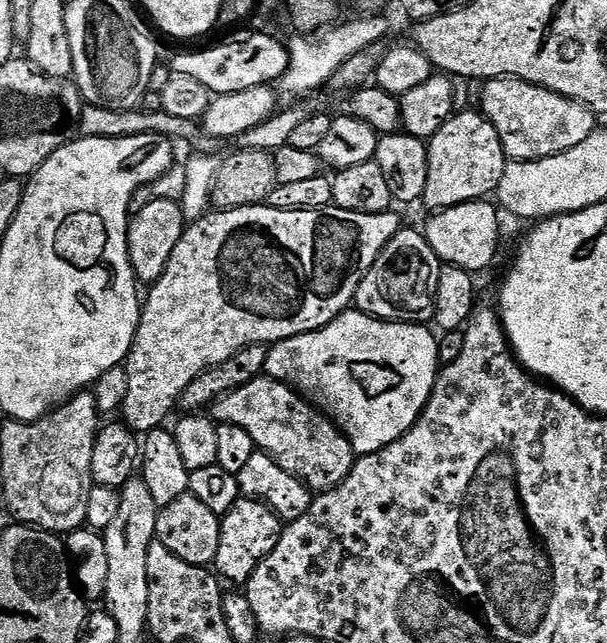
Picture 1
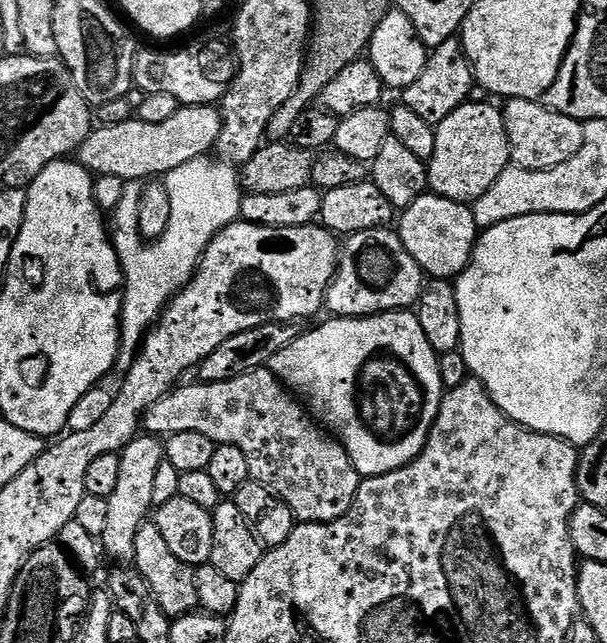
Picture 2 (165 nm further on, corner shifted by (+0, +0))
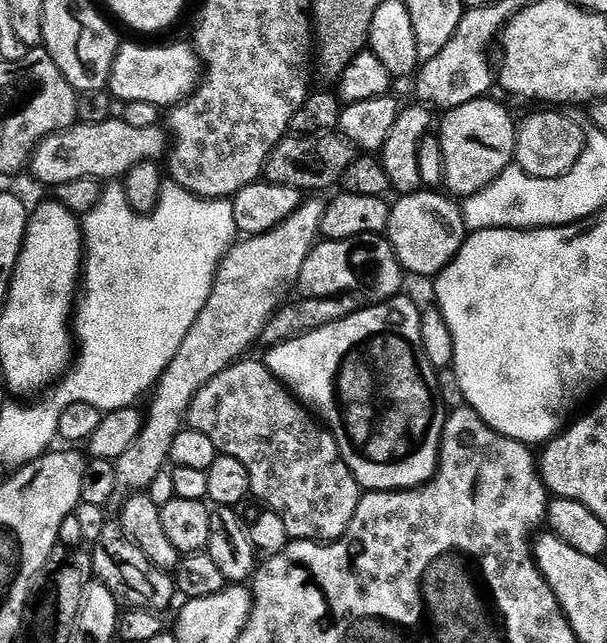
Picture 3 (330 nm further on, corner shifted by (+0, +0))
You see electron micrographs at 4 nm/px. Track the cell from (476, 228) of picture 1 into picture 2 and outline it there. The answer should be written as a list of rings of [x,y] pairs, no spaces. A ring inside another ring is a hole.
[[[425,194],[419,196],[409,208],[403,209],[399,213],[398,224],[399,220],[402,246],[410,250],[410,258],[418,262],[425,277],[452,282],[463,274],[478,239],[478,229],[469,205],[435,194]]]

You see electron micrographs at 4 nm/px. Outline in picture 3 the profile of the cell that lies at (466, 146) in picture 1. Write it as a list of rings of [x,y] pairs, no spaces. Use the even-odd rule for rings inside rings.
[[[481,98],[466,102],[466,106],[449,108],[443,113],[444,121],[439,121],[438,135],[444,159],[444,183],[453,197],[467,198],[478,194],[502,170],[506,170],[516,155],[517,121],[493,98]]]

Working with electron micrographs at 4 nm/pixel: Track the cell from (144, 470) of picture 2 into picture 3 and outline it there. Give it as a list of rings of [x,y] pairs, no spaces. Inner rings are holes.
[[[305,199],[299,210],[273,232],[241,239],[220,259],[210,298],[194,326],[190,326],[190,334],[182,338],[178,354],[174,354],[170,366],[166,366],[157,380],[151,393],[152,405],[148,412],[146,408],[144,425],[134,446],[114,461],[121,489],[129,488],[127,491],[132,494],[143,493],[154,478],[165,471],[170,446],[185,427],[188,408],[198,390],[218,378],[222,370],[237,363],[247,353],[244,351],[263,337],[264,328],[271,322],[273,314],[289,299],[288,291],[299,285],[302,262],[306,262],[318,243],[324,204],[316,200],[319,199]]]

